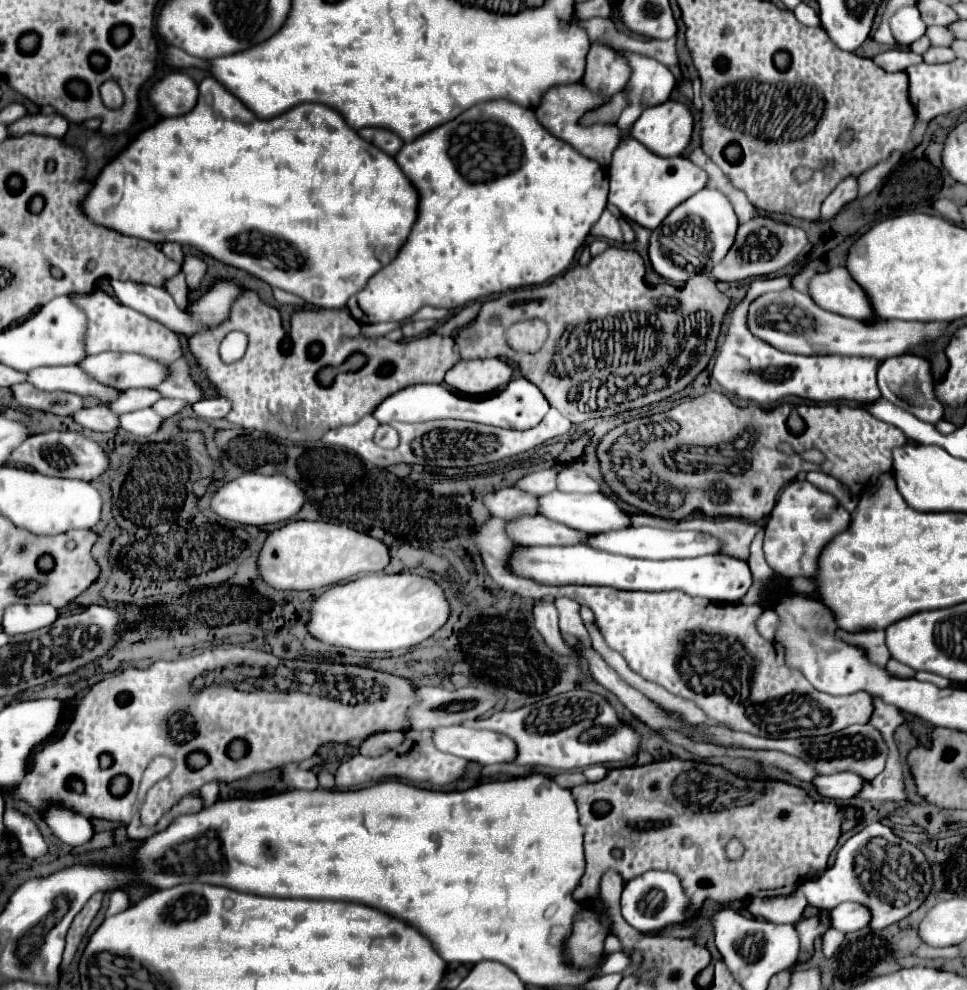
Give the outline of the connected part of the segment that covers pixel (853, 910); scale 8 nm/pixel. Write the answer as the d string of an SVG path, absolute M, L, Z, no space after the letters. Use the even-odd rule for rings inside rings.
M852 902L838 904L836 908L828 910L828 916L830 916L830 926L840 932L854 932L868 924L868 910L862 904L852 904Z

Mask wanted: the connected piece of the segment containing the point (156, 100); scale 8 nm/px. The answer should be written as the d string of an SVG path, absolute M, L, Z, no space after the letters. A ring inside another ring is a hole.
M172 72L152 84L148 100L160 116L182 116L196 106L198 86L188 74Z

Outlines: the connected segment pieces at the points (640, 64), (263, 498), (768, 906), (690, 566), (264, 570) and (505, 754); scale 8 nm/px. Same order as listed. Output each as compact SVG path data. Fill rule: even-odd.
M618 50L618 52L626 58L632 70L630 80L626 82L626 88L624 88L628 106L622 110L618 118L618 126L630 128L638 120L642 110L646 110L648 106L664 104L670 98L676 86L676 78L668 70L668 66L660 64L650 56L634 54L626 50Z
M242 474L232 482L224 482L212 496L210 508L220 518L244 524L244 526L264 526L274 522L284 522L292 518L302 504L306 502L306 494L300 486L286 476L262 476L262 474Z
M794 892L788 896L776 896L776 898L754 898L748 910L756 918L764 918L774 924L780 924L780 922L796 924L802 918L806 904L808 902L804 900L804 896L800 896L800 892Z
M516 546L508 558L508 568L520 578L528 578L546 586L564 584L588 584L588 586L612 586L618 590L684 590L690 596L708 598L712 602L736 604L744 598L752 584L750 568L744 560L736 560L724 554L698 556L686 560L640 560L628 556L612 556L608 552L596 552L588 546Z
M296 520L288 522L268 534L258 552L260 578L276 590L318 590L350 580L356 574L380 572L388 564L386 546L362 532L324 524Z
M466 726L434 730L434 744L446 754L464 758L468 762L478 762L482 766L510 762L516 756L516 744L512 744L508 736Z

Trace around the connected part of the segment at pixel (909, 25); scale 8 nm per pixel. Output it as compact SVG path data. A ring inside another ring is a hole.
M906 6L896 10L896 14L890 18L890 30L900 46L908 46L924 36L926 24L922 22L920 12L914 6Z

